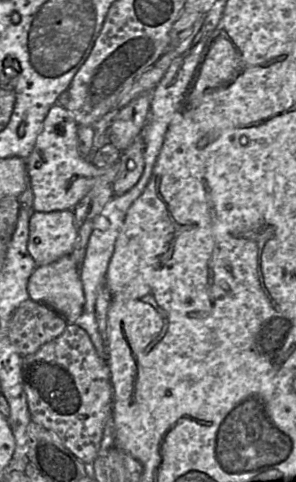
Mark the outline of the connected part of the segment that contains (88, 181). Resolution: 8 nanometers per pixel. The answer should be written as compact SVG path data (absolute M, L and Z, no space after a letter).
M59 103L51 107L34 148L26 159L28 180L33 191L34 211L73 210L94 186L112 185L116 179L120 171L120 159L110 166L96 167L90 158L80 154L77 129L78 124L66 107Z

